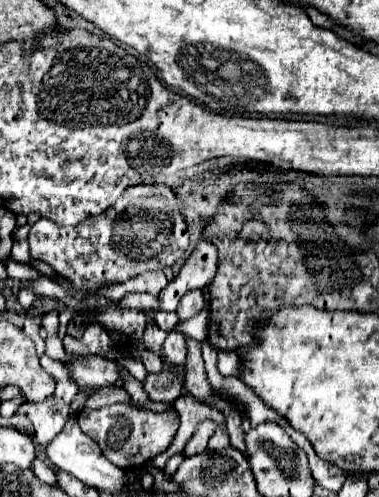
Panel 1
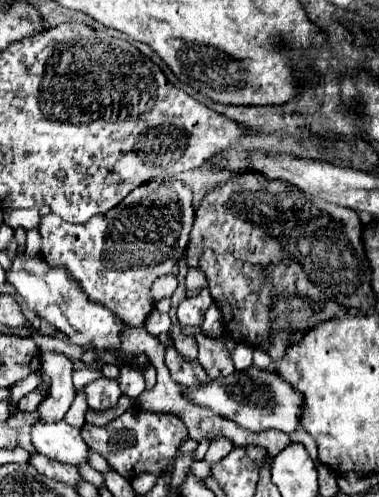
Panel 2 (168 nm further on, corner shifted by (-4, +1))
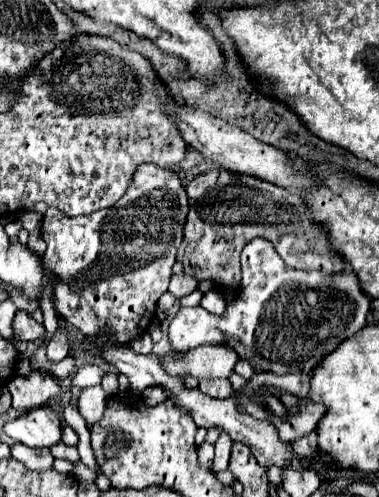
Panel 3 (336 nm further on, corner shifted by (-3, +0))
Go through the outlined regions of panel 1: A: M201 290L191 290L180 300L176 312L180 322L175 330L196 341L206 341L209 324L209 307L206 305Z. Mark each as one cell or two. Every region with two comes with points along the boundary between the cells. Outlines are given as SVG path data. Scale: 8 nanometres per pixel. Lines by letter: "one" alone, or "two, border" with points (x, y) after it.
A: two, border (206, 306), (192, 317), (180, 321)

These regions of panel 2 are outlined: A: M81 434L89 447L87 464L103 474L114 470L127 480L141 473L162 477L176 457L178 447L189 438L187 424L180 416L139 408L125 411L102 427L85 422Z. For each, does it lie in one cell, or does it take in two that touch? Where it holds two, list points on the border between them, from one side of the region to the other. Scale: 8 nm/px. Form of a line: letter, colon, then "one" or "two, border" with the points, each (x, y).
A: two, border (89, 448), (93, 448), (112, 469)

